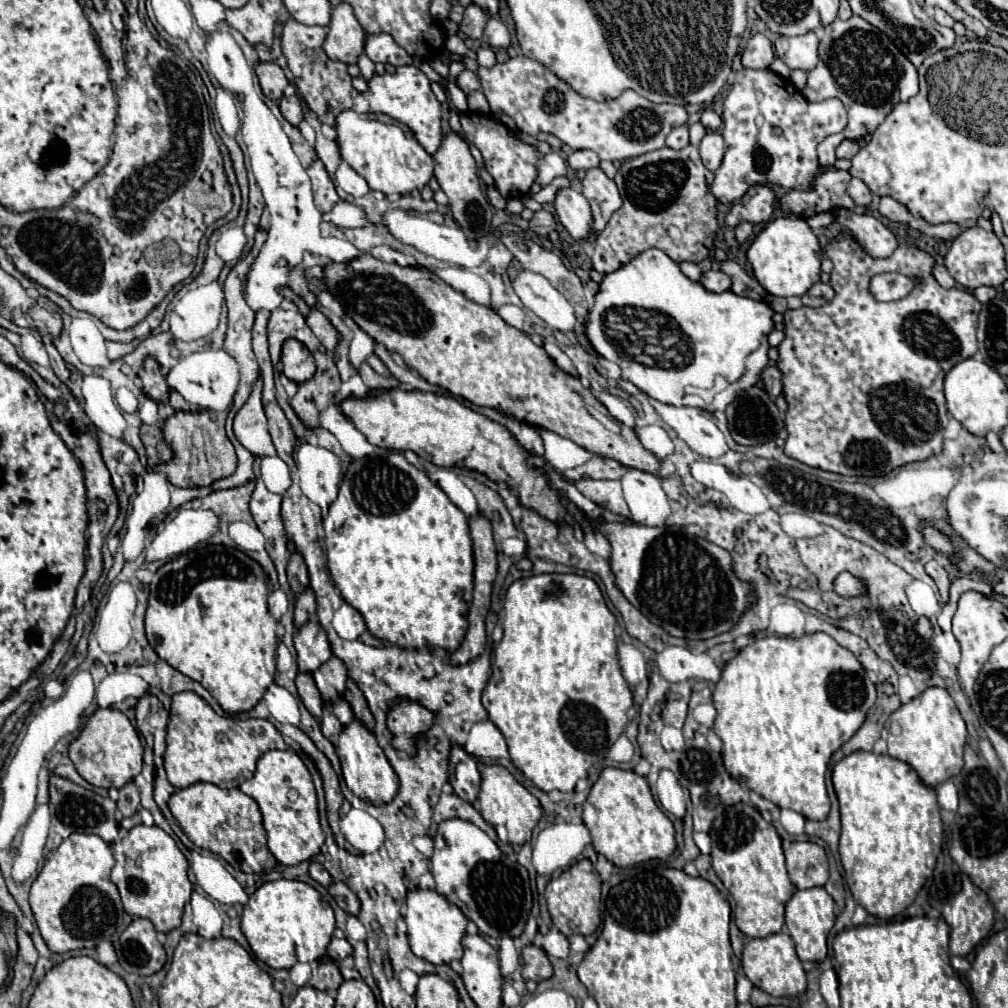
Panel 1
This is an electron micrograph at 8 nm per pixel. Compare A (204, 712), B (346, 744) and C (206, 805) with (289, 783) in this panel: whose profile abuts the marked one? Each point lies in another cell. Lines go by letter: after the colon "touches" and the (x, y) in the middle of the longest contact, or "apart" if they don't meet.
A: touches (258, 759)
B: apart
C: touches (261, 823)

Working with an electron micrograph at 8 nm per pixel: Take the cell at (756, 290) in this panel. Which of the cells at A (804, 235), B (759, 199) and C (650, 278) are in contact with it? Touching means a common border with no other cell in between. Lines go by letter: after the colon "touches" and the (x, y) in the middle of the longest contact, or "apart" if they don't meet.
A: touches (759, 283)
B: apart
C: touches (746, 296)

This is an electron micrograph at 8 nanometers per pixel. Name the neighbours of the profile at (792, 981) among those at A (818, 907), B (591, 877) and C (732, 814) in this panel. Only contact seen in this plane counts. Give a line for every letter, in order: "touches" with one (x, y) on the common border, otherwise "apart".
A: touches (794, 947)
B: apart
C: touches (765, 936)

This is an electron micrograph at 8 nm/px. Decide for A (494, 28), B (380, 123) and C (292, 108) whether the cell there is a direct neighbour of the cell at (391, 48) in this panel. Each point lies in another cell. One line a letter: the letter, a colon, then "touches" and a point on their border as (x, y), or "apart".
A: apart
B: apart
C: apart

